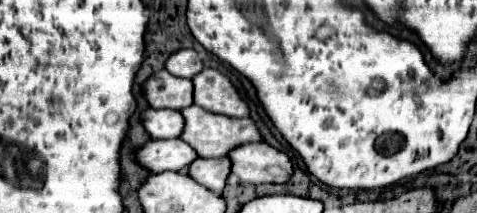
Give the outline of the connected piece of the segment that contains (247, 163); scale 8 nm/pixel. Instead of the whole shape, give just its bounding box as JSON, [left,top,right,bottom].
[231,143,293,183]

